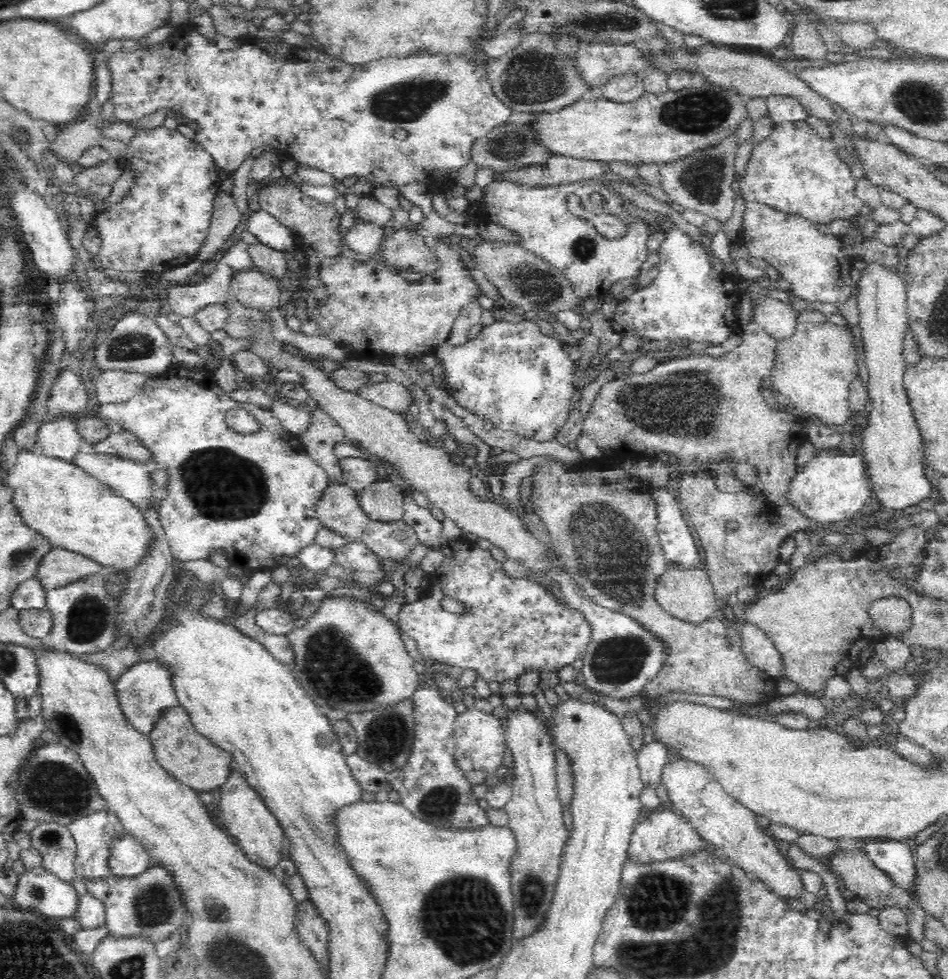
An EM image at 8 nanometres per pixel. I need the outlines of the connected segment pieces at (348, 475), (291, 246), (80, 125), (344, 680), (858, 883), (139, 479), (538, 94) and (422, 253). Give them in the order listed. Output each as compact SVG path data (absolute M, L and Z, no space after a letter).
M345 457L340 459L344 476L342 483L348 485L357 494L367 486L379 480L375 462L362 457Z
M260 210L252 214L248 231L252 232L262 244L271 246L274 250L294 252L296 249L292 233L268 212Z
M83 118L67 124L50 146L62 156L62 160L66 158L69 163L78 163L82 154L94 147L101 148L108 153L108 157L118 160L127 148L127 144L122 140L102 137L98 125Z
M330 596L319 603L318 610L308 618L308 623L302 628L294 628L288 636L291 644L291 650L294 651L294 660L292 662L292 672L294 678L299 683L299 686L304 690L304 693L317 705L332 706L345 710L346 712L352 711L367 711L377 708L391 707L394 703L402 702L406 698L412 698L420 686L420 675L414 671L414 659L408 655L408 651L404 647L404 640L402 640L402 632L400 626L396 622L392 622L390 618L386 618L382 614L380 608L376 608L374 604L364 598L355 598L354 596Z
M846 845L838 848L834 854L826 856L824 863L829 870L837 876L838 884L841 889L854 892L855 897L866 903L872 908L884 909L885 907L897 906L901 908L909 920L909 937L921 943L925 939L924 923L928 914L920 906L918 900L914 900L903 888L896 886L894 881L881 868L878 868L870 855L858 846Z
M78 451L72 461L76 467L81 468L88 475L107 484L118 496L132 501L143 513L152 510L152 508L159 510L160 500L154 495L154 481L152 481L150 466L136 464L131 460L124 460L112 455L82 451Z
M534 32L524 35L520 44L513 50L508 51L507 54L499 58L490 57L488 68L493 91L499 100L505 102L516 113L556 112L556 110L574 104L576 101L601 96L601 88L595 88L591 82L582 77L582 73L576 66L575 53L570 54L562 51L552 34Z
M402 227L385 239L386 264L395 271L412 270L430 274L438 269L437 254L428 249L416 229Z

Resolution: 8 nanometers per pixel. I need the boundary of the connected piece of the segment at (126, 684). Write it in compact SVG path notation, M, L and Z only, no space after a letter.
M160 659L150 662L138 661L117 677L117 681L116 696L123 715L138 732L147 736L168 708L180 706L174 687L174 671L166 661Z

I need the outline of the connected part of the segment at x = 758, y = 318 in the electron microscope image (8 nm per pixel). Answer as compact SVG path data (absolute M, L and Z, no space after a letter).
M768 296L753 299L752 311L753 320L776 340L782 340L794 332L799 315L790 304Z

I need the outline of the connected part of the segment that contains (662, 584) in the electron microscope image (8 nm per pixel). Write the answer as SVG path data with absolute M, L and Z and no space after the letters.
M670 566L669 570L658 580L655 598L666 613L692 625L703 624L712 618L720 607L709 575L705 570L699 569L687 570Z

